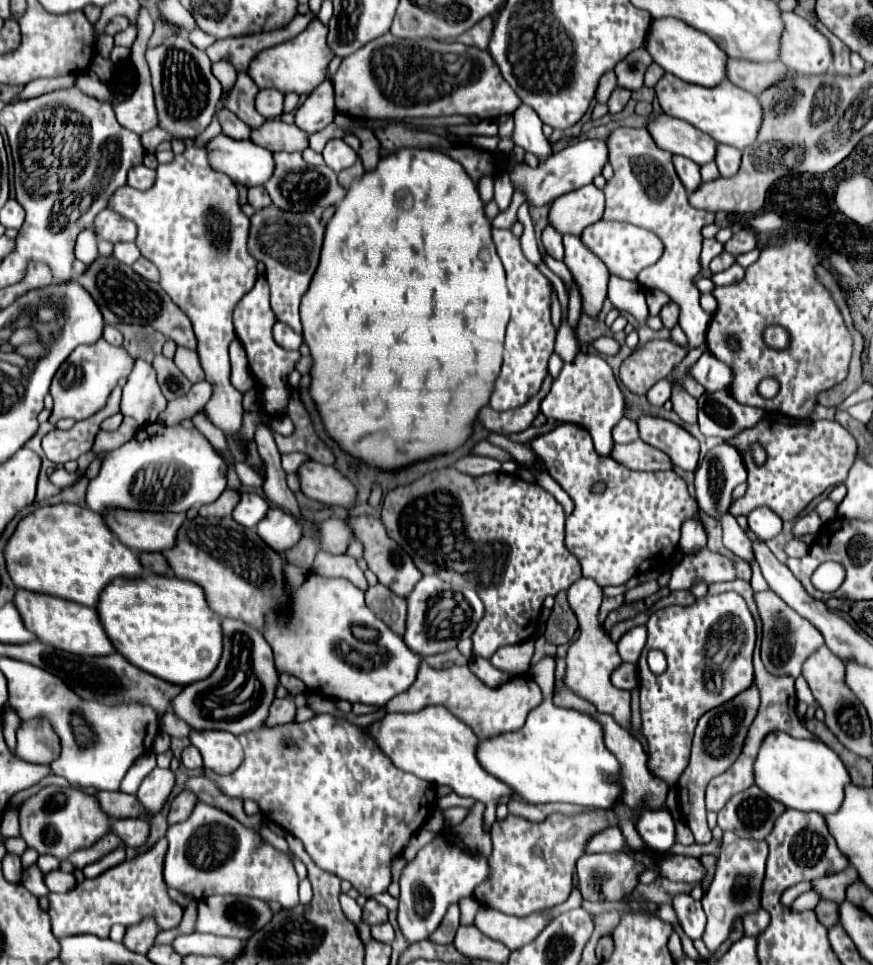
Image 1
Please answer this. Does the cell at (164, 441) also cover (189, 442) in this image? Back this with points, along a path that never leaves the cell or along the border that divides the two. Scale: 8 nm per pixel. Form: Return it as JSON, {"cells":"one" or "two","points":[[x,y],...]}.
{"cells":"one","points":[[177,444]]}

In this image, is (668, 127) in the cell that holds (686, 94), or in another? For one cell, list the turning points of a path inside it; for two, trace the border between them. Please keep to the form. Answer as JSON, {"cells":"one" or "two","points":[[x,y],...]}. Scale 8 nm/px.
{"cells":"two","points":[[664,113],[689,122],[694,128],[698,128],[704,134],[711,136],[717,143]]}

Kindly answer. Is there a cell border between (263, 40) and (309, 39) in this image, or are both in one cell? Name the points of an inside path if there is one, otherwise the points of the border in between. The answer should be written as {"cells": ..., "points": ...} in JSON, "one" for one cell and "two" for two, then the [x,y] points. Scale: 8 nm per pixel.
{"cells":"two","points":[[254,58],[259,53],[262,53],[262,50],[270,49],[278,44],[282,44],[282,42],[292,40],[300,32],[303,32],[312,20]]}

